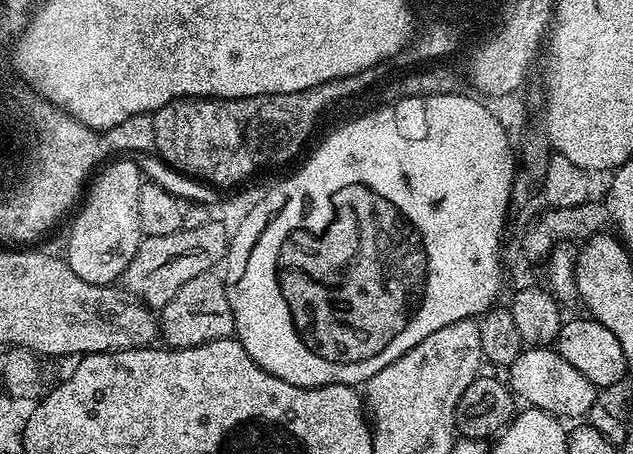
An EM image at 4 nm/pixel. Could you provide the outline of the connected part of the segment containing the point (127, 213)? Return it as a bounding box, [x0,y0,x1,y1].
[66,159,142,285]

